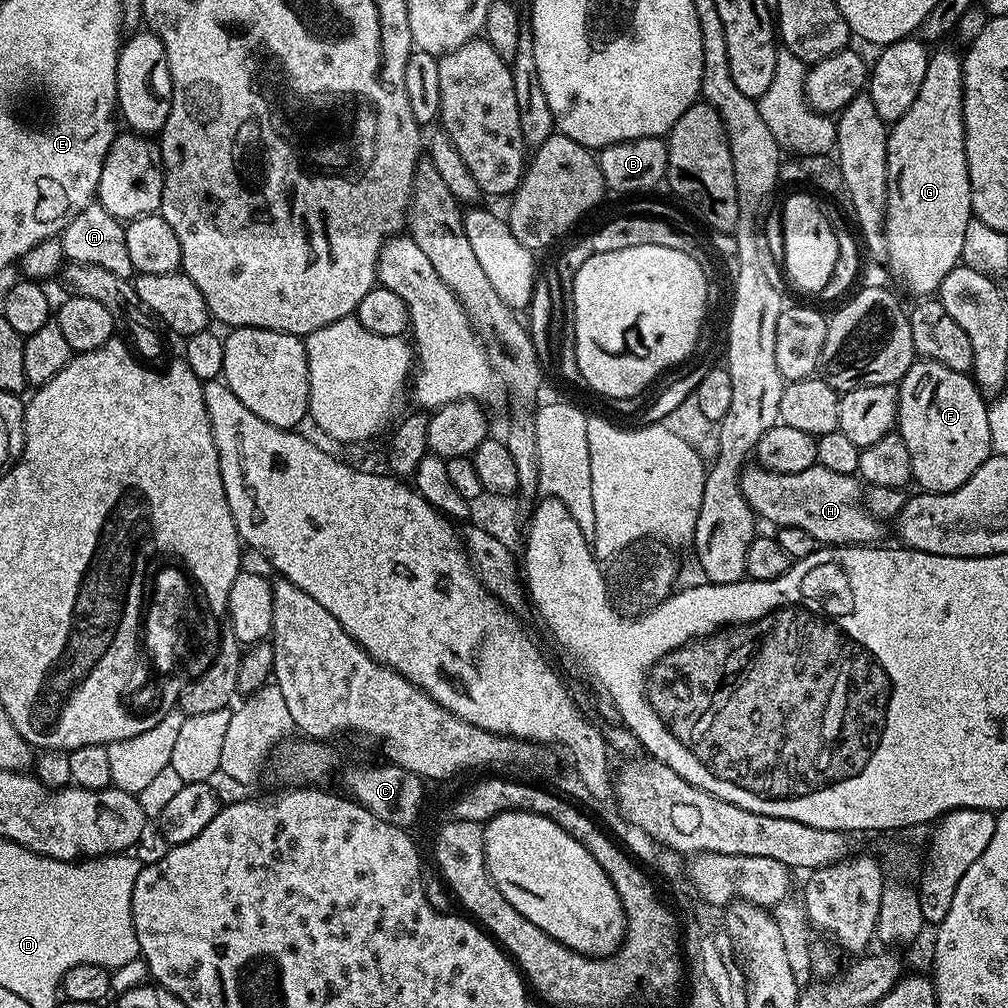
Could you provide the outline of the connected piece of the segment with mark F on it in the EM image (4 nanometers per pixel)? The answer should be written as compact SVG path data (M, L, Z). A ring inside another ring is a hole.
M917 359L907 374L898 381L896 393L896 428L910 450L913 481L926 492L953 492L958 490L993 455L990 442L988 404L975 380L967 372L950 370L933 360Z

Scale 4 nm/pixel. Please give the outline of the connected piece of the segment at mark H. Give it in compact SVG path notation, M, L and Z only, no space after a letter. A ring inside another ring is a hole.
M817 463L797 472L750 467L740 473L740 489L761 521L769 520L776 528L799 526L824 546L868 546L879 541L881 521L864 507L862 484L855 475L832 473Z

